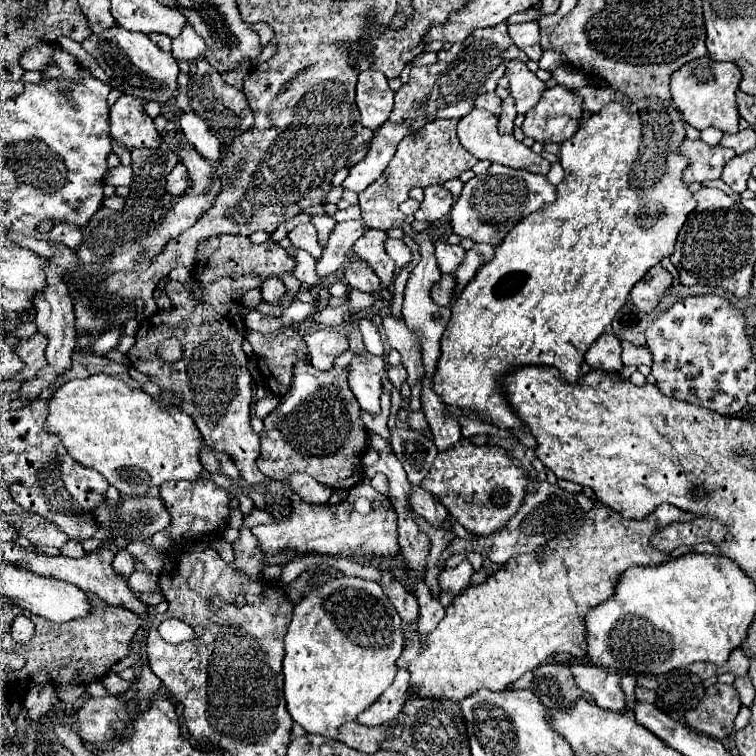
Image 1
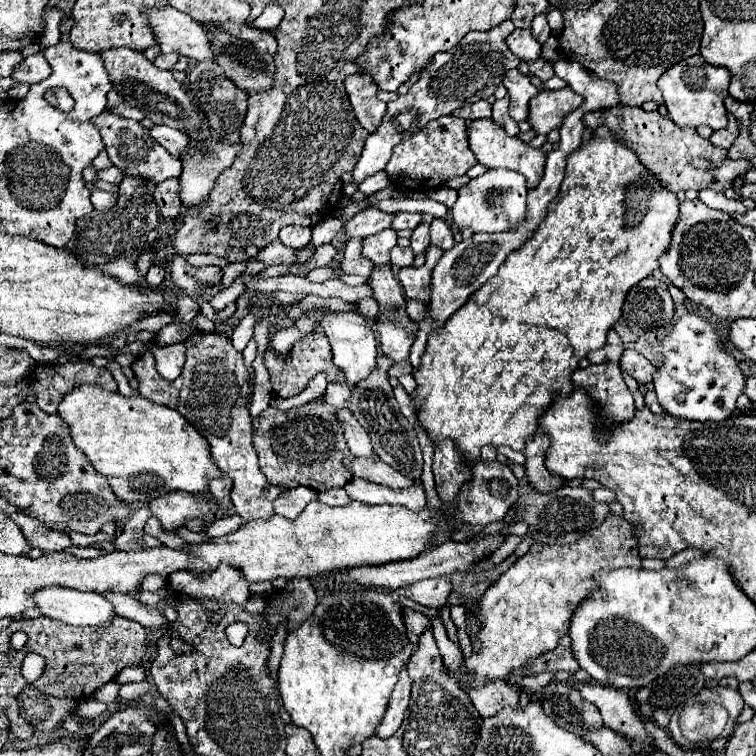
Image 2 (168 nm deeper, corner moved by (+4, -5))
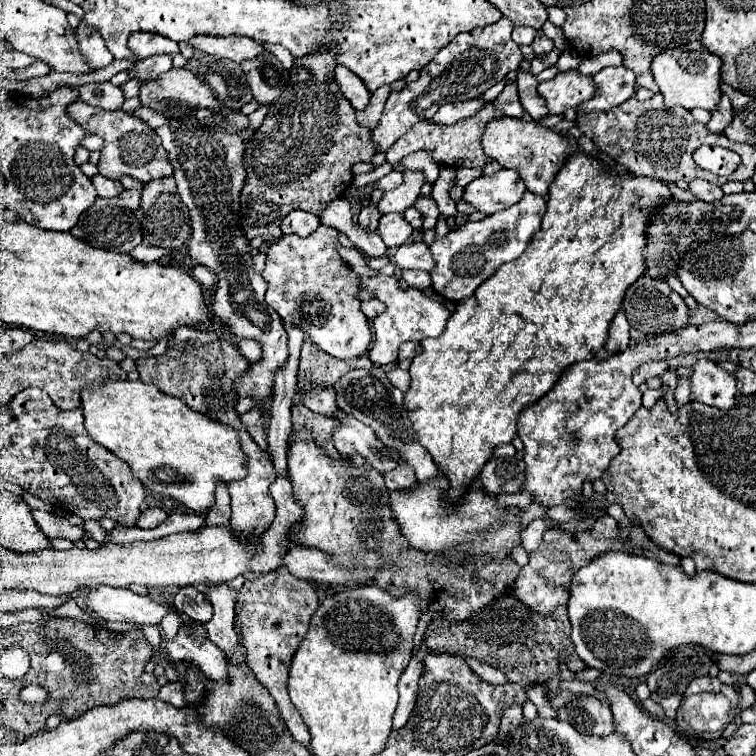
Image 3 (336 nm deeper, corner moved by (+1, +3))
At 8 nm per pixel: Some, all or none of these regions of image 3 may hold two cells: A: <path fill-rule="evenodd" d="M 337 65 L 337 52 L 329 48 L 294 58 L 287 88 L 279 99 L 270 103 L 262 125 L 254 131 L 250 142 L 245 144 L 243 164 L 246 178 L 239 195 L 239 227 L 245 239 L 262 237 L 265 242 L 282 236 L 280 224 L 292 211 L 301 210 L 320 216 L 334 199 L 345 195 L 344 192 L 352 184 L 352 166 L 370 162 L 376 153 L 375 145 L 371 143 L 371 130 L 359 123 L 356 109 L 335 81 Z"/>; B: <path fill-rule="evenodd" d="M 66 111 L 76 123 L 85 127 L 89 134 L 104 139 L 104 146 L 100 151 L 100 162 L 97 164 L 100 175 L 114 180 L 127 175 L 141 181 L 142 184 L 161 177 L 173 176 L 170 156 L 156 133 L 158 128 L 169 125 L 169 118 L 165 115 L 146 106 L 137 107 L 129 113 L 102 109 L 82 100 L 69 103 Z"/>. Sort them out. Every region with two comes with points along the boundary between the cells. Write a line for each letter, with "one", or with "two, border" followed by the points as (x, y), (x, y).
A: one
B: two, border (131, 111), (143, 121), (155, 130)

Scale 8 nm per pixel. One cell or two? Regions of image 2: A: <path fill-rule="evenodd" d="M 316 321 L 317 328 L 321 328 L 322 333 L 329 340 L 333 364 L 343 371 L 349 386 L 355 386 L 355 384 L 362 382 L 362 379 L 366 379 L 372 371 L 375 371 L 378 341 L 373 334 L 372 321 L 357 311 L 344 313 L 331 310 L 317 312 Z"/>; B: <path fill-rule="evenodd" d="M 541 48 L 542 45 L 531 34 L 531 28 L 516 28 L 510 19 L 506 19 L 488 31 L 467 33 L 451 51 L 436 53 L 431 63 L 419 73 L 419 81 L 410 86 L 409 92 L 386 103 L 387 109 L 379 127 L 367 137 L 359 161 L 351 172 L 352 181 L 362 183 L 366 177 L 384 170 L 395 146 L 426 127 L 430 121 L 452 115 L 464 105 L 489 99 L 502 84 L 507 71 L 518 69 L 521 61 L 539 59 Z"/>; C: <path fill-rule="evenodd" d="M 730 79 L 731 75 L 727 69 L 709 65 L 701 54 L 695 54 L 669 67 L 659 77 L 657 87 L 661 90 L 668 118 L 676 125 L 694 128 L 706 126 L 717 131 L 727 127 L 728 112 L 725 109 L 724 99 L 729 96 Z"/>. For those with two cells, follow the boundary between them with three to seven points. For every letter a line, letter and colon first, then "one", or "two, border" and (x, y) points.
A: one
B: two, border (515, 27), (506, 37), (505, 42), (508, 48), (522, 60)
C: one

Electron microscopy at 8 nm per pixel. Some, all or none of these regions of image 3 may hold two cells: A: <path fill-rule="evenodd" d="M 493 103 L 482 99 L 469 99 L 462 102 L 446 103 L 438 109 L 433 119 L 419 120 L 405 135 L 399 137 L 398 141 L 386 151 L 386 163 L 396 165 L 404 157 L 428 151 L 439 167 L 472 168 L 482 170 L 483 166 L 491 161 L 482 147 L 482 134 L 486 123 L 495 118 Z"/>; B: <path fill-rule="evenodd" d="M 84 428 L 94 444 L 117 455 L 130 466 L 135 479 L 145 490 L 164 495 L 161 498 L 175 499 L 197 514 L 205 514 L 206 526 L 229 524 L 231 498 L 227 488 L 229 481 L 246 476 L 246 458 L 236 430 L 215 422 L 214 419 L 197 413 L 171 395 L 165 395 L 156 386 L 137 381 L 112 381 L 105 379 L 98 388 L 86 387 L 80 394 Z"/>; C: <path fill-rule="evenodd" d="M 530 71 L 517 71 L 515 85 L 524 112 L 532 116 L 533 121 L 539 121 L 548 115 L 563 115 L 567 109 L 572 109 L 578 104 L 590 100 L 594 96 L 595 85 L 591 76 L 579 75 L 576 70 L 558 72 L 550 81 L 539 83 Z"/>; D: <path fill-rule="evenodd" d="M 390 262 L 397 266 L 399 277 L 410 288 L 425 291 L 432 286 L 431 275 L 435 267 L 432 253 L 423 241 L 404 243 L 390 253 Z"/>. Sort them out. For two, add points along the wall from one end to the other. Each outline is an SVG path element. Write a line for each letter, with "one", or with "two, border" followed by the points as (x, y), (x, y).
A: two, border (487, 103), (470, 116), (450, 124), (442, 124), (432, 120)
B: two, border (226, 484), (220, 481), (215, 486), (214, 502), (204, 513)
C: two, border (539, 83), (536, 91), (549, 114)
D: two, border (399, 271), (404, 268), (411, 268), (429, 272)

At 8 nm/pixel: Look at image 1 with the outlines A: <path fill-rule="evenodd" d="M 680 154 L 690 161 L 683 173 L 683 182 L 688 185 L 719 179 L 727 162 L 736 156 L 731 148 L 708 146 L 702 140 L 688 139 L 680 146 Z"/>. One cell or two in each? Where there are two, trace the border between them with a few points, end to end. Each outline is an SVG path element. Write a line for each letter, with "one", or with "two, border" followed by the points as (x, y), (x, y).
A: one

